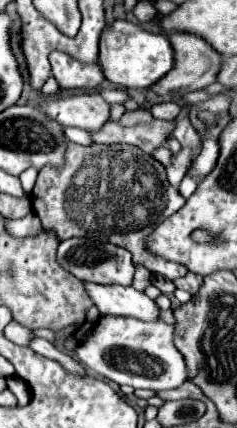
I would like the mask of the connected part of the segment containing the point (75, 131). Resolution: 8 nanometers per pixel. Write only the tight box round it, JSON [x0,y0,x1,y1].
[63,127,93,146]

